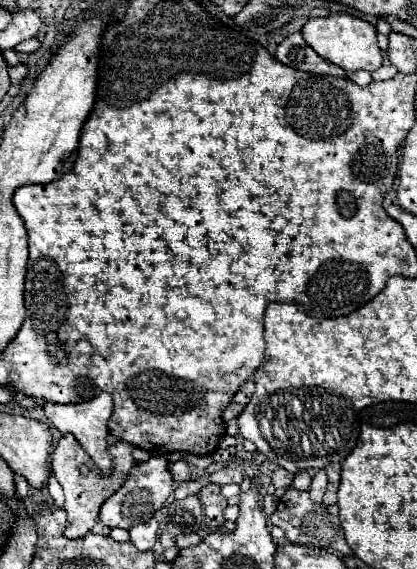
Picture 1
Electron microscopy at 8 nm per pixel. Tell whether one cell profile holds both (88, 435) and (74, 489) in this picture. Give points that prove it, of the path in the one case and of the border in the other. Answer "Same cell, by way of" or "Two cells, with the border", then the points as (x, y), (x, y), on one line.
Two cells, with the border (63, 436), (73, 435), (78, 445), (92, 458), (92, 461), (103, 474), (110, 474), (112, 472), (112, 458), (108, 451), (110, 442)

